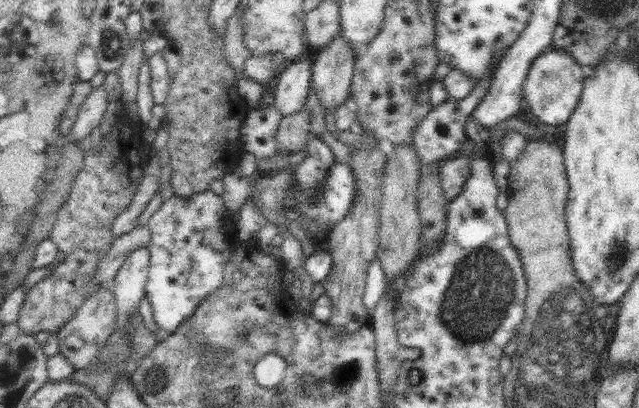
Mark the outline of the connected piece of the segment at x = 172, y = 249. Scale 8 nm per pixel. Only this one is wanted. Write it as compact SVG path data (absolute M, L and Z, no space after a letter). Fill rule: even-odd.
M211 189L200 194L194 194L188 198L173 195L160 206L156 213L152 214L152 217L148 220L147 224L148 228L150 228L151 241L148 246L150 252L150 268L145 286L145 295L147 296L148 302L150 302L153 317L158 325L158 328L160 328L160 332L165 331L168 334L168 337L175 335L175 331L178 327L180 327L184 321L190 319L199 304L202 303L203 300L209 296L209 294L213 294L219 289L219 286L223 281L223 274L226 269L227 259L230 257L230 254L236 251L236 247L238 247L238 244L240 243L240 240L237 237L235 224L236 222L233 221L232 216L228 214L228 210L226 209L226 205L224 204L221 196L216 195Z

